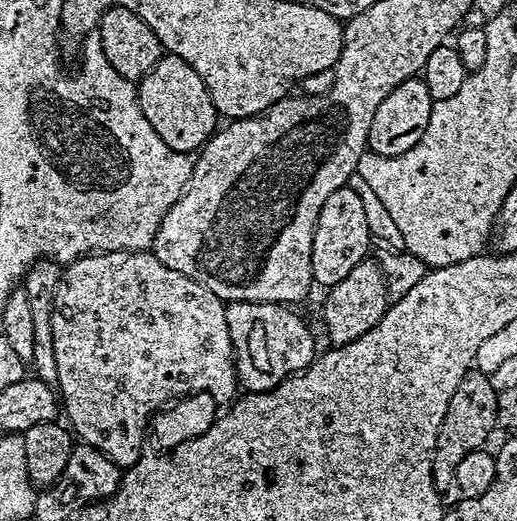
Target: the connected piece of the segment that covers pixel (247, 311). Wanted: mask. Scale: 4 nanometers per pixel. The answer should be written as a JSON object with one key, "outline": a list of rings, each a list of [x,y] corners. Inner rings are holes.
{"outline":[[[227,303],[225,321],[229,325],[235,373],[247,393],[272,391],[291,375],[298,375],[317,358],[315,335],[298,315],[298,310],[281,303]]]}

